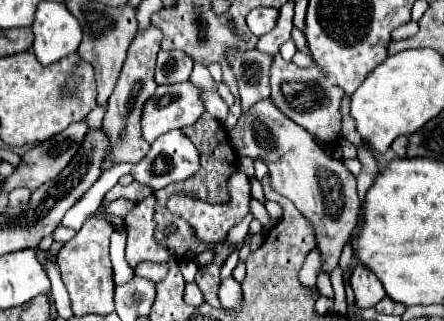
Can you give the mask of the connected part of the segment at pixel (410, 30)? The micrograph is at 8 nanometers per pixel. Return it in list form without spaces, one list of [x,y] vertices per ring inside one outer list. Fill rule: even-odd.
[[[410,21],[408,24],[396,28],[391,37],[393,40],[401,40],[415,35],[419,30],[418,23]]]

